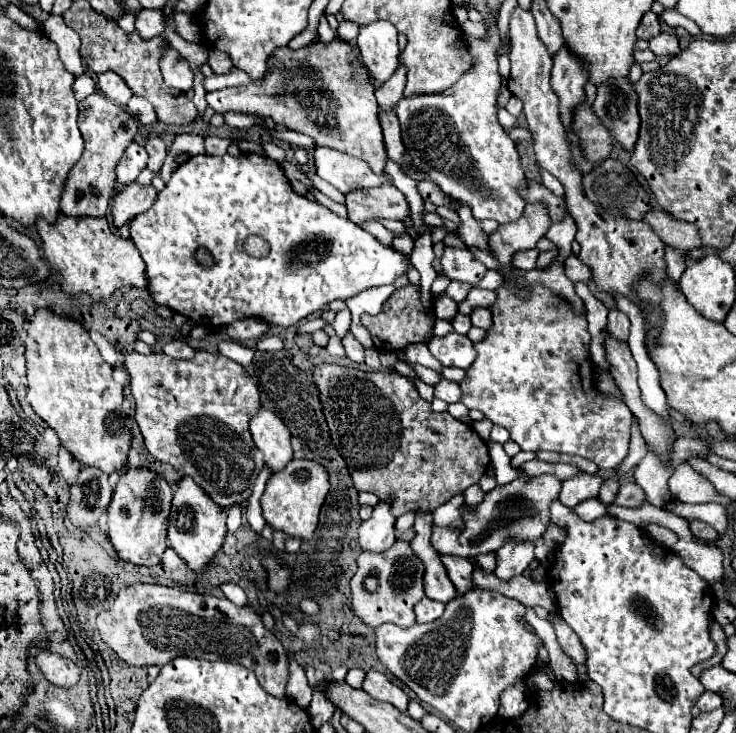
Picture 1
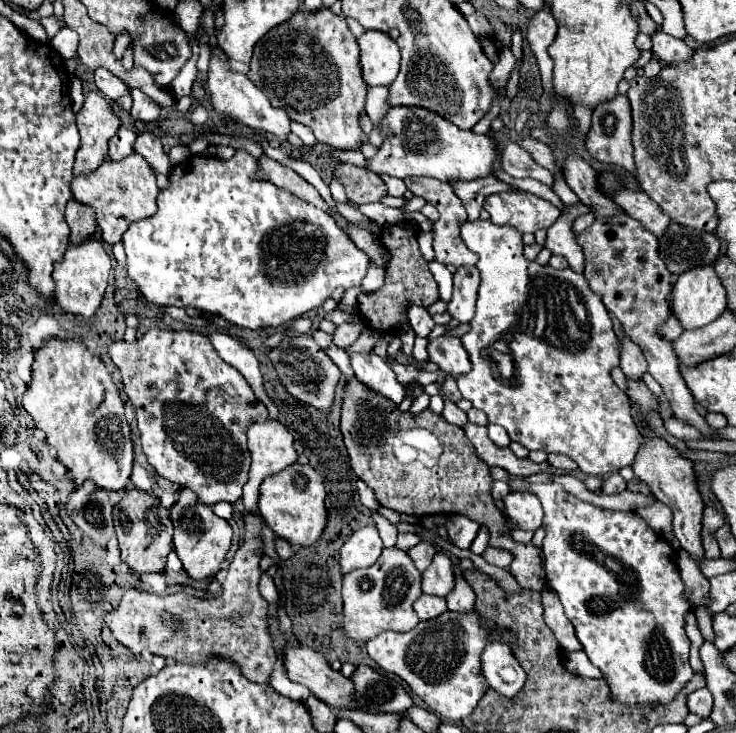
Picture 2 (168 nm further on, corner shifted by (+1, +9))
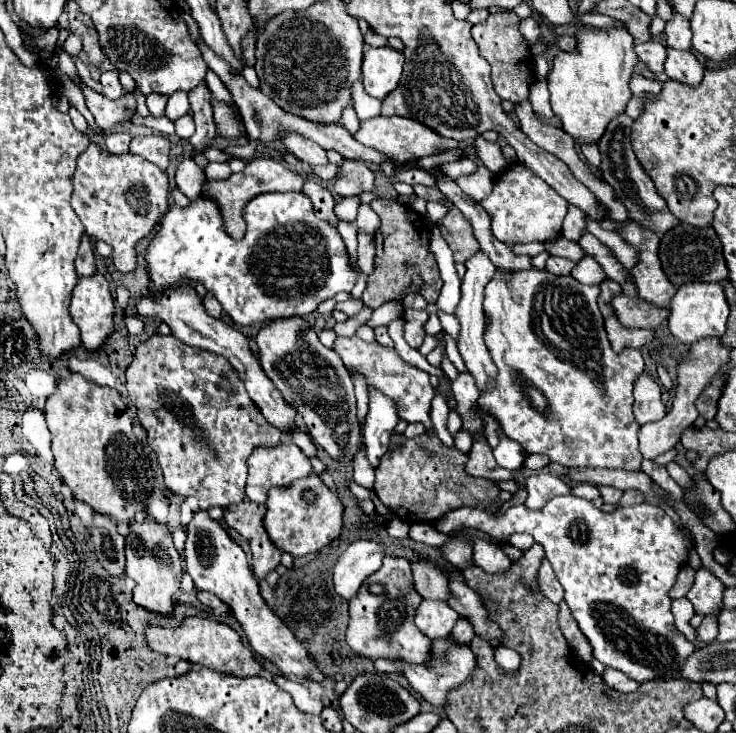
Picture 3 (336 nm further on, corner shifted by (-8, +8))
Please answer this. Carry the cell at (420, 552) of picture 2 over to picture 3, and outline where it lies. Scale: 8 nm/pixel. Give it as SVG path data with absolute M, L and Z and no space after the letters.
M415 562L411 566L413 572L413 586L423 600L443 600L451 598L449 580L441 570L431 566L429 562Z

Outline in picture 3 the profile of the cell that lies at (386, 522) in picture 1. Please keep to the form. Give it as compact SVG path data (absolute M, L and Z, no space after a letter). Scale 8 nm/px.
M375 540L351 542L347 550L337 558L333 570L335 592L343 600L351 600L359 592L359 586L365 582L365 578L371 576L375 570L379 570L381 562L383 550Z

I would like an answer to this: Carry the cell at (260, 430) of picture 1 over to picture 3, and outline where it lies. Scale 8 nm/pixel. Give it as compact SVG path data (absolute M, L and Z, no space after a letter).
M279 444L275 448L263 448L263 446L259 446L251 454L251 458L247 460L247 468L249 468L249 476L247 476L245 490L247 490L249 500L259 502L259 504L265 504L269 488L273 488L273 486L287 488L295 480L307 478L311 474L311 462L309 462L309 458L295 444Z

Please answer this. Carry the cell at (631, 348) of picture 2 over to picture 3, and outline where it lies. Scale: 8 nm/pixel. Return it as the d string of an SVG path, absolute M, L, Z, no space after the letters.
M641 374L639 380L635 382L633 414L635 414L635 422L639 422L639 426L661 420L665 416L665 404L661 402L661 388L647 374Z

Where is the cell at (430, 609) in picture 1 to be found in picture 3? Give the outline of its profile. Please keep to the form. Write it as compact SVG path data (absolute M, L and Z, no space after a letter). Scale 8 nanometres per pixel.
M423 600L415 610L415 626L431 640L447 638L457 622L459 614L447 604L439 600Z

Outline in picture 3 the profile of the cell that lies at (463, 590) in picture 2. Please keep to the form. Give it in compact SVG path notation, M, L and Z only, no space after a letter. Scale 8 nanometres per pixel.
M457 620L457 624L455 624L455 628L453 628L453 632L451 632L451 640L453 642L457 642L457 644L469 644L471 640L473 640L473 626L467 622L467 620Z

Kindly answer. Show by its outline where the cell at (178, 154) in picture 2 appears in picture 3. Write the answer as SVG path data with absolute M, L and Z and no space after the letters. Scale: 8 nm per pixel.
M89 144L87 150L77 158L77 170L73 172L71 180L73 180L71 206L73 206L75 214L79 216L79 220L83 222L89 238L103 240L113 248L111 262L119 272L123 272L123 274L133 272L137 266L137 250L135 250L137 242L151 234L151 230L157 226L157 222L169 208L169 204L167 204L167 196L169 196L167 174L163 170L159 170L159 166L155 166L139 156L133 156L133 154L115 156L97 144Z

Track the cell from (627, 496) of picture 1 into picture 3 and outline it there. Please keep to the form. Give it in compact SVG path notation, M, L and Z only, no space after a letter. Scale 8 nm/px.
M597 486L597 490L599 490L599 494L601 494L601 498L603 498L605 504L617 504L619 498L623 496L621 490L615 490L611 486Z

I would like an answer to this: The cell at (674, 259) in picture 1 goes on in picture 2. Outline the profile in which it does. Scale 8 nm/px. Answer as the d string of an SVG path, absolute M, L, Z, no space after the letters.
M670 314L670 317L668 318L668 321L660 326L660 329L658 329L658 333L662 335L665 339L668 339L669 341L674 341L677 339L683 332L683 329L676 317L674 317L672 314Z

